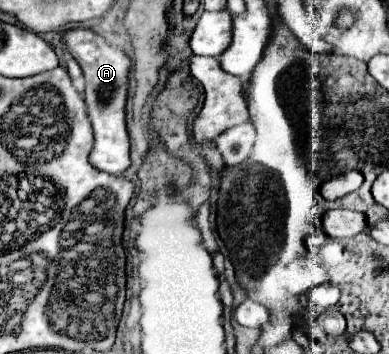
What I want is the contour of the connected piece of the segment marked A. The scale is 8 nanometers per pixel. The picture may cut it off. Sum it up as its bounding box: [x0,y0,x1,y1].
[64,28,130,176]

